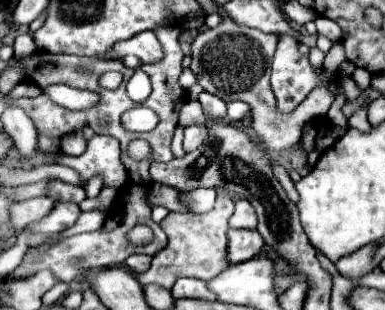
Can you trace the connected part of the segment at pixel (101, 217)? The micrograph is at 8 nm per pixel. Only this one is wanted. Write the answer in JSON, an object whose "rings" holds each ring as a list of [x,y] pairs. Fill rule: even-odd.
{"rings":[[[90,210],[90,212],[82,212],[78,222],[64,230],[60,238],[68,238],[68,236],[74,236],[74,234],[80,234],[80,232],[94,232],[94,230],[100,230],[104,226],[104,220],[106,220],[106,214],[100,212],[100,210]]]}

